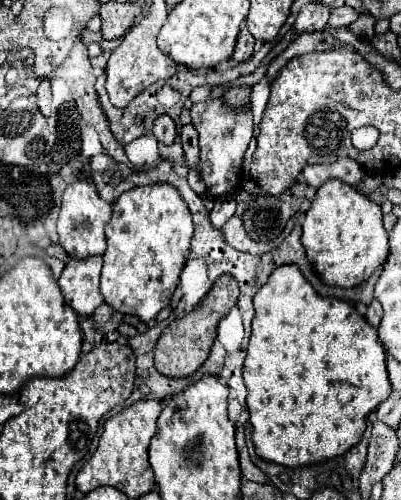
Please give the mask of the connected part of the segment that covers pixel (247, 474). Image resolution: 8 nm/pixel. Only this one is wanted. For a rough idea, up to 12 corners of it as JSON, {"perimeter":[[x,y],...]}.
{"perimeter":[[243,424],[237,426],[237,450],[243,478],[269,484],[269,478],[249,460]]}

